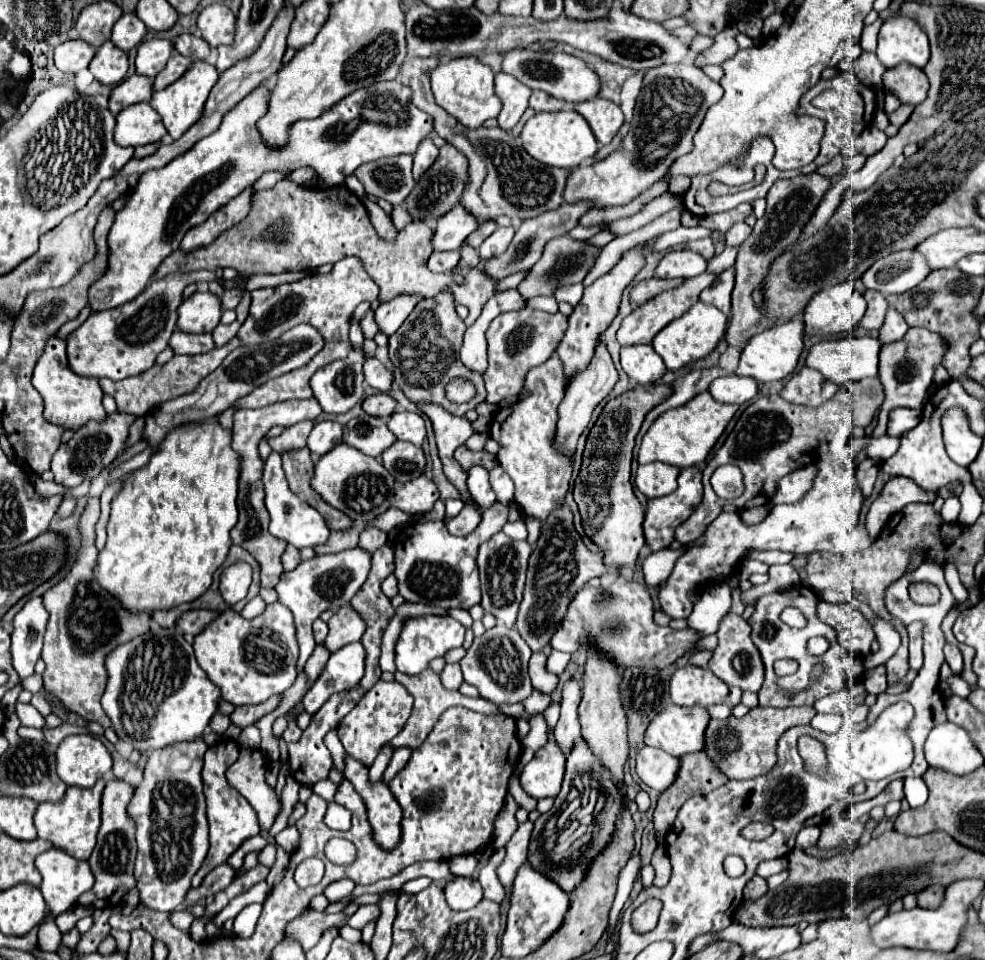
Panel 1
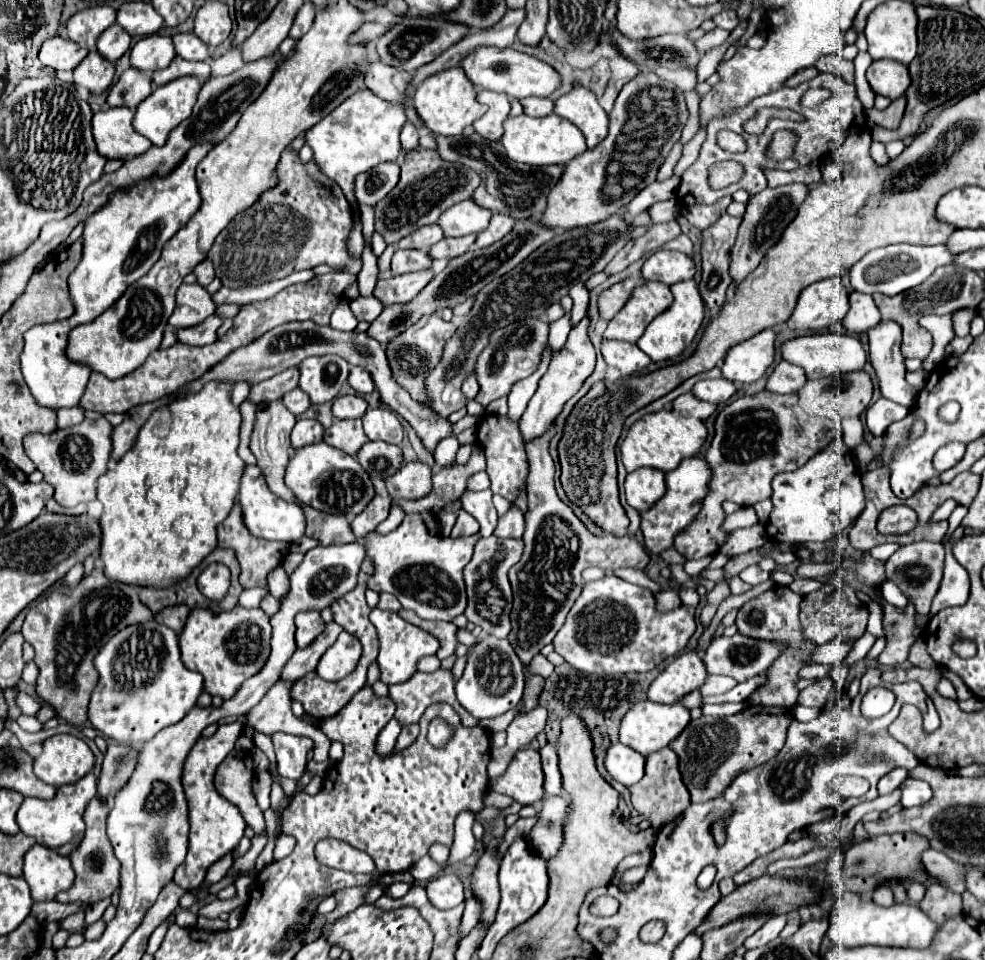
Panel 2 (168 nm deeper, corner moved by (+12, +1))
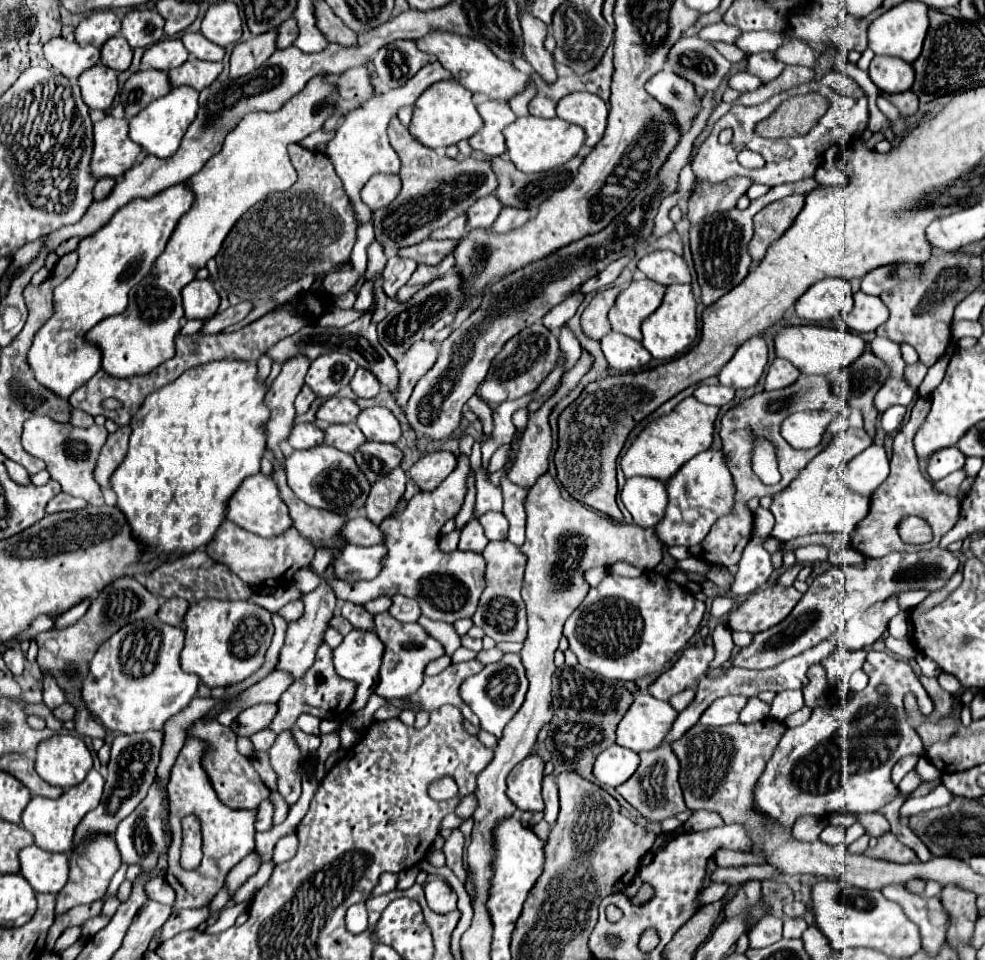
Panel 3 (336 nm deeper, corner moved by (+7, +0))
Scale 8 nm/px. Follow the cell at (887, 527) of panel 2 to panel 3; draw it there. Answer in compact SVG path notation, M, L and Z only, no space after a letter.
M907 515L899 521L899 535L905 543L921 545L931 541L931 527L923 517Z

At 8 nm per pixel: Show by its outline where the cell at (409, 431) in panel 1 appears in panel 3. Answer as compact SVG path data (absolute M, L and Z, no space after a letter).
M385 407L363 409L357 417L357 425L367 437L367 441L385 441L397 443L401 437L401 427L395 415Z

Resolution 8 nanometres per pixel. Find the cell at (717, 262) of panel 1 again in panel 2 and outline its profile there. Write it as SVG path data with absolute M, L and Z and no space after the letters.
M686 280L686 282L678 282L674 286L670 286L674 302L670 304L670 308L666 308L662 314L658 314L646 328L646 332L642 334L642 338L638 340L638 348L648 354L652 358L652 362L662 362L662 360L670 360L676 358L684 352L684 348L694 340L702 318L704 318L704 304L702 298L696 290L696 282L694 280Z

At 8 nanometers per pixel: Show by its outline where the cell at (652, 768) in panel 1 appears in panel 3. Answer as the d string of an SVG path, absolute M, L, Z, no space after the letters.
M611 745L605 749L599 759L595 761L595 777L599 783L607 787L617 787L625 783L639 767L639 755L631 749L625 749L621 745Z

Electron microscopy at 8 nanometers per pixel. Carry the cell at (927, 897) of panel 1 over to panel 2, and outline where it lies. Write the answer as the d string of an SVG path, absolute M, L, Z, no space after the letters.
M932 882L926 890L924 900L920 902L920 908L936 924L944 924L946 920L962 914L962 896L958 892L950 892L938 882Z

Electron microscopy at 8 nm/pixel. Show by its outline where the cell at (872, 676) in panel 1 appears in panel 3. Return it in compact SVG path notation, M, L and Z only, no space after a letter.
M900 611L888 624L888 633L896 639L910 640L912 638L910 611Z

